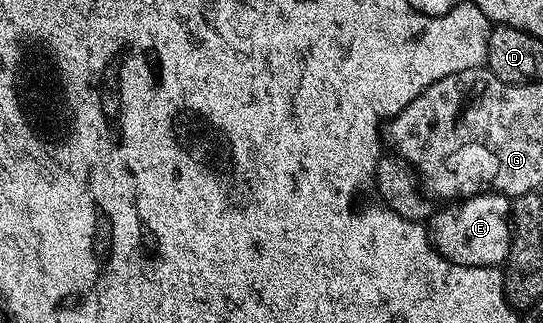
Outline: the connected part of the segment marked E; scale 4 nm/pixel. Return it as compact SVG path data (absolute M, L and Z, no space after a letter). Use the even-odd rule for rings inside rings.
M488 193L475 194L473 197L458 201L456 204L446 205L449 206L446 210L438 209L431 219L433 247L448 262L454 262L460 266L500 267L509 251L509 239L511 237L510 205L510 199L506 195Z

